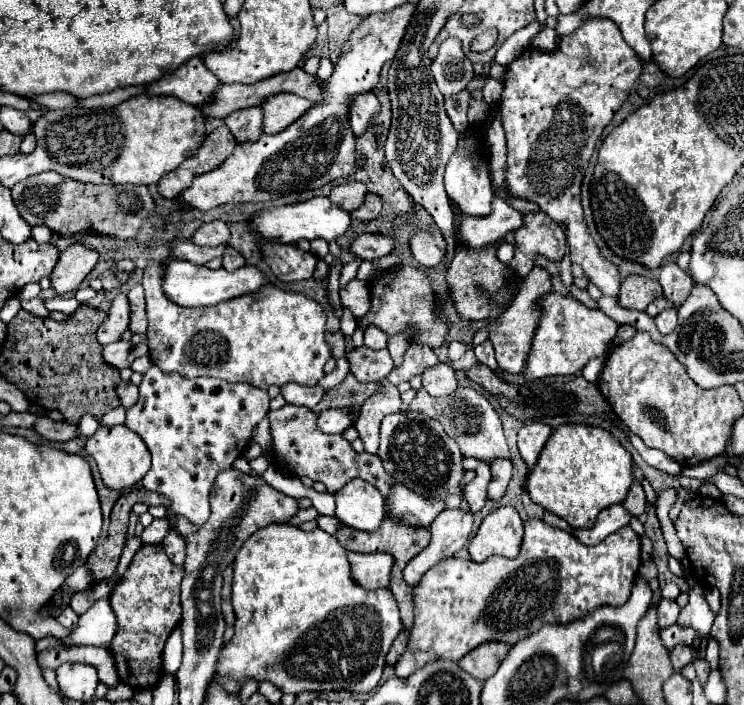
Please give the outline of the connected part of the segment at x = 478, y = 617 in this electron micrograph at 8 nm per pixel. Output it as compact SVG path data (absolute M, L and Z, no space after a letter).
M534 518L524 522L524 542L514 560L490 556L480 564L460 558L438 562L414 588L414 624L408 646L394 664L396 674L400 678L410 676L418 668L424 668L428 662L436 662L440 658L456 662L476 646L492 640L514 646L526 636L538 632L544 624L568 624L584 618L600 606L622 606L630 596L632 582L636 580L640 568L642 550L638 540L640 538L634 534L634 530L624 526L606 536L606 540L602 540L598 546L586 546L580 544L572 534Z

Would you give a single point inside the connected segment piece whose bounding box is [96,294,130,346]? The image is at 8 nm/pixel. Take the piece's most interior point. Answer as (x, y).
(118, 321)

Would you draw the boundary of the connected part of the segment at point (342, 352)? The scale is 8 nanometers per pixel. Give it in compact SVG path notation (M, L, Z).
M338 330L338 332L326 332L326 344L330 346L330 352L332 352L332 358L342 358L346 356L346 340L344 340L344 334Z

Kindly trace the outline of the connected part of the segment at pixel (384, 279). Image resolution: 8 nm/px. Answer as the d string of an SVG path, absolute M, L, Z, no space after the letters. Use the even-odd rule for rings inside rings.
M402 266L400 272L384 272L370 286L370 294L372 294L372 308L364 318L358 320L364 328L368 324L374 324L380 330L384 330L386 334L396 334L404 326L412 324L418 328L418 338L416 338L418 344L426 344L426 346L434 348L444 342L444 336L448 332L446 316L432 314L432 300L434 300L436 292L434 292L432 284L428 282L428 278L424 276L424 272L414 270L410 266Z

